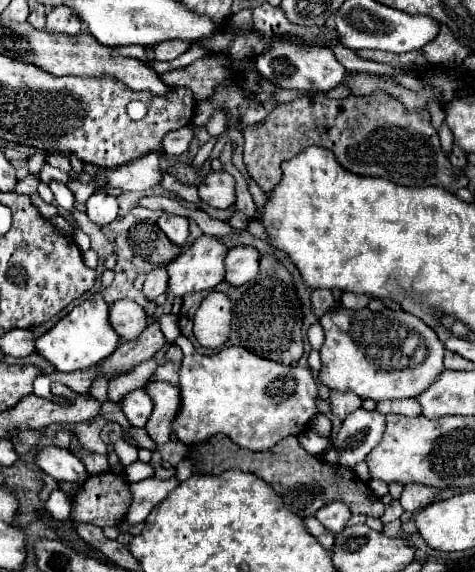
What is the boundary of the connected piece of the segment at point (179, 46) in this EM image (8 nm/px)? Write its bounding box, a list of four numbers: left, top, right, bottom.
[154,40,192,60]

